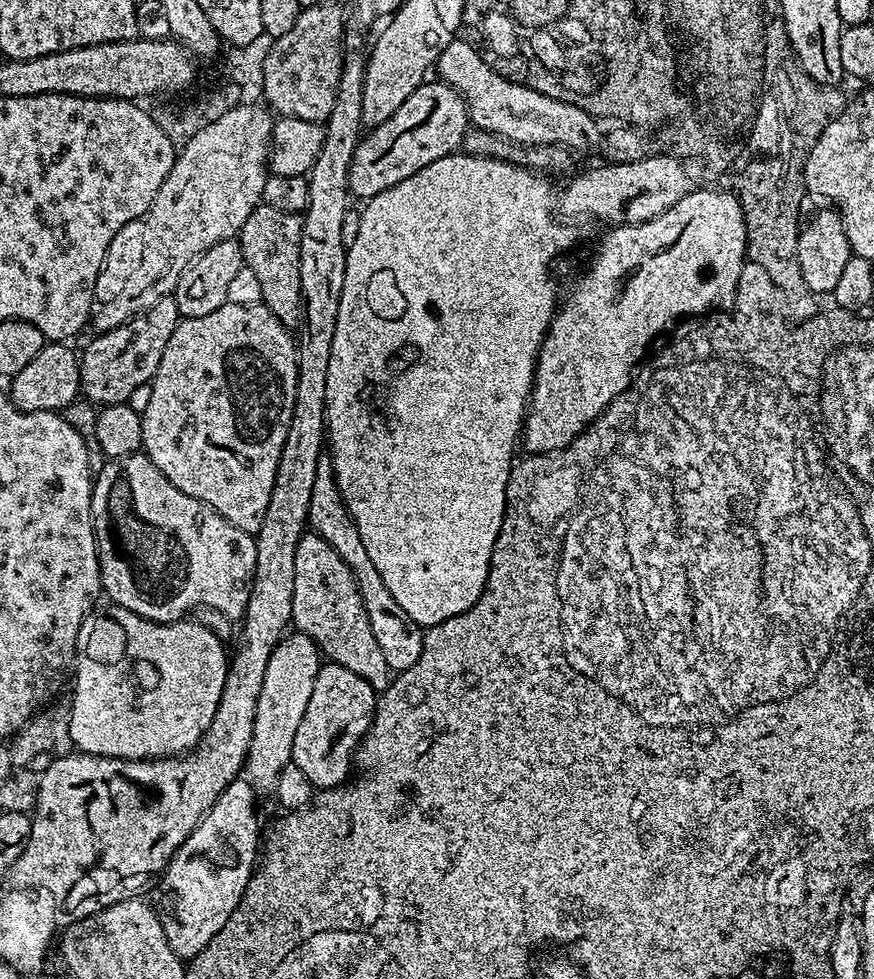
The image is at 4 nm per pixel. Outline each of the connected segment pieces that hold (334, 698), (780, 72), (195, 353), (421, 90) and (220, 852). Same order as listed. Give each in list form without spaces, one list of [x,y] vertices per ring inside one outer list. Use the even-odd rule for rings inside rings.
[[[331,662],[321,663],[314,680],[314,694],[310,694],[306,714],[302,714],[292,751],[292,763],[302,770],[313,789],[338,788],[349,779],[348,771],[353,771],[356,749],[376,717],[377,699],[377,689],[372,688],[366,678],[358,678],[354,670]]]
[[[775,18],[770,20],[764,35],[764,55],[767,60],[766,87],[751,121],[752,133],[748,136],[748,145],[739,153],[739,162],[766,160],[766,150],[770,150],[768,156],[786,156],[792,152],[788,148],[812,148],[828,121],[840,115],[846,103],[846,96],[839,92],[839,87],[819,84],[804,73],[802,66],[793,59],[792,43],[786,34],[786,26]],[[792,138],[796,146],[792,146]]]
[[[227,302],[220,309],[201,317],[181,319],[180,324],[170,334],[170,342],[166,342],[166,350],[162,350],[162,362],[158,362],[158,370],[150,381],[150,404],[144,413],[140,414],[142,422],[142,450],[182,490],[182,494],[190,494],[190,498],[198,498],[206,506],[210,506],[226,522],[238,526],[243,532],[257,533],[266,515],[270,503],[271,490],[274,488],[275,476],[278,474],[279,460],[282,458],[283,443],[286,442],[287,431],[294,414],[295,388],[298,386],[299,354],[297,352],[297,337],[282,322],[270,314],[270,310],[262,302],[256,304],[234,304]]]
[[[443,82],[435,83],[420,84],[386,122],[371,129],[366,138],[358,142],[348,171],[348,190],[353,197],[371,198],[382,194],[382,190],[406,182],[410,174],[418,174],[418,170],[430,166],[430,162],[461,151],[470,127],[468,102],[460,97],[457,88]]]
[[[239,778],[230,782],[161,873],[158,882],[160,898],[159,903],[157,902],[162,915],[161,924],[171,949],[180,959],[191,960],[201,953],[220,933],[222,926],[226,926],[226,922],[240,905],[246,886],[257,867],[258,853],[262,848],[260,820],[256,817],[256,799],[258,793],[247,779]]]

